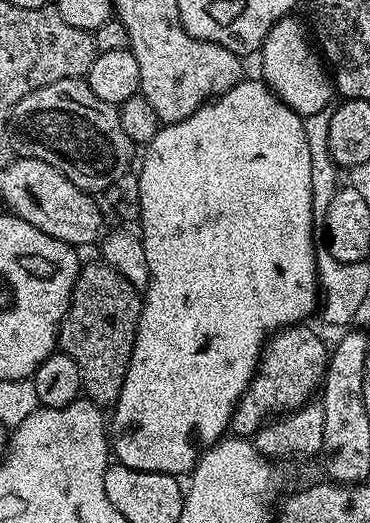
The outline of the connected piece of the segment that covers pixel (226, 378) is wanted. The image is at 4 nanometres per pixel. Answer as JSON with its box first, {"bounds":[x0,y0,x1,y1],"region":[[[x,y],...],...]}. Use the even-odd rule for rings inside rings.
{"bounds":[110,78,320,478],"region":[[[245,78],[240,83],[233,86],[230,90],[226,90],[221,96],[214,100],[203,104],[197,112],[190,118],[186,118],[177,124],[166,124],[160,127],[158,134],[154,134],[154,138],[143,149],[144,161],[138,167],[138,175],[140,177],[140,189],[142,190],[142,210],[140,211],[140,218],[138,221],[138,235],[144,241],[144,249],[146,250],[146,266],[150,266],[150,278],[148,279],[148,286],[142,296],[142,307],[140,309],[140,321],[136,327],[136,341],[134,342],[134,350],[130,358],[130,366],[126,374],[126,382],[122,386],[122,394],[116,400],[114,411],[116,417],[111,417],[110,420],[110,448],[114,453],[115,459],[119,463],[124,464],[128,468],[134,470],[146,470],[147,472],[161,472],[162,474],[170,474],[177,478],[191,473],[195,468],[198,459],[198,447],[192,439],[195,438],[196,432],[205,441],[205,445],[211,446],[221,439],[229,431],[232,423],[232,416],[236,413],[236,405],[239,404],[241,396],[244,391],[248,389],[251,384],[253,376],[256,375],[256,366],[260,363],[260,354],[264,351],[264,345],[268,343],[269,339],[276,335],[281,328],[286,328],[294,324],[307,321],[308,315],[312,311],[317,311],[318,308],[318,289],[320,286],[320,277],[316,271],[316,254],[318,251],[317,245],[312,245],[312,223],[314,217],[312,214],[312,187],[310,186],[310,145],[306,143],[306,130],[304,129],[304,117],[296,113],[290,106],[286,105],[271,91],[263,79]]]}

